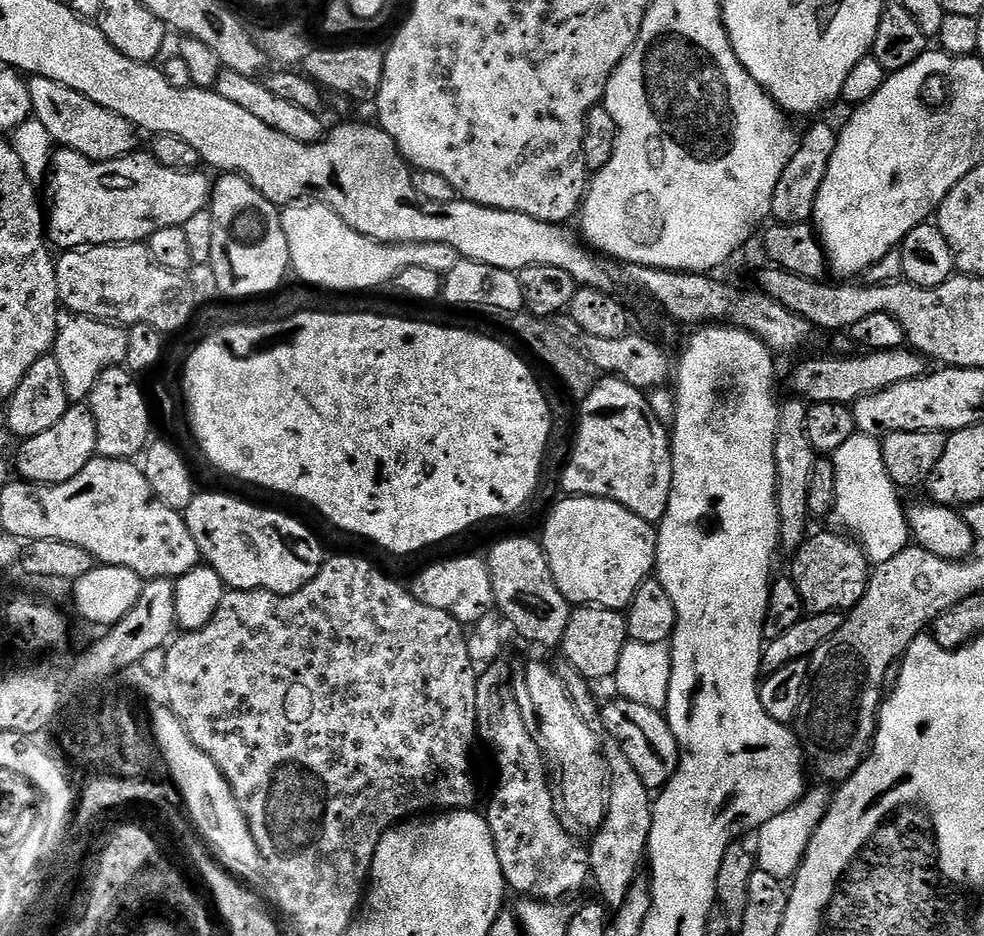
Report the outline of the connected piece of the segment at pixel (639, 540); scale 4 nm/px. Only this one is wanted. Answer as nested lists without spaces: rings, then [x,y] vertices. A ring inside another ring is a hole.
[[[565,495],[551,505],[542,547],[558,590],[573,606],[627,609],[636,588],[656,567],[657,529],[613,500]]]

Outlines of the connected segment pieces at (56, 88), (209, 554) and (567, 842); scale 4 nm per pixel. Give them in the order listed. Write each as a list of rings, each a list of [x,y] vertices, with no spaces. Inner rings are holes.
[[[37,79],[31,85],[32,111],[35,119],[50,130],[53,141],[57,145],[73,148],[88,160],[117,160],[123,156],[133,155],[137,151],[136,135],[138,129],[126,118],[106,110],[106,106],[98,106],[89,96],[83,96],[57,80]]]
[[[197,491],[196,497],[192,499],[190,506],[184,509],[182,515],[190,534],[194,534],[194,542],[198,542],[198,550],[207,567],[213,568],[225,585],[237,592],[262,590],[279,596],[294,594],[320,573],[326,559],[319,538],[302,521],[295,520],[284,512],[275,512],[272,508],[247,504],[246,501],[239,500],[236,496],[227,496],[224,492]]]
[[[500,704],[492,716],[492,744],[496,747],[496,764],[500,767],[500,777],[496,780],[496,789],[492,792],[492,801],[488,804],[486,819],[490,834],[494,838],[494,850],[502,866],[505,885],[512,888],[524,898],[545,902],[560,902],[571,892],[576,892],[590,880],[588,863],[589,849],[584,848],[560,825],[561,813],[558,811],[558,800],[554,795],[554,784],[548,781],[546,752],[541,741],[528,729],[524,716],[516,704]]]

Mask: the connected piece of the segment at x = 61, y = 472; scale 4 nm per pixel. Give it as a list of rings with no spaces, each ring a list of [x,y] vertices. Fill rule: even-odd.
[[[73,403],[58,418],[50,430],[42,430],[42,434],[34,434],[34,438],[23,441],[21,448],[14,456],[14,468],[21,481],[30,484],[61,484],[70,482],[74,474],[80,473],[90,461],[97,459],[98,426],[94,422],[94,414],[87,403]]]

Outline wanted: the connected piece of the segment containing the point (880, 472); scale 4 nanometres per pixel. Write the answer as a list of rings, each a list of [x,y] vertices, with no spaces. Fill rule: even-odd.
[[[857,434],[850,442],[838,446],[831,457],[836,468],[836,504],[831,519],[837,520],[841,524],[839,527],[858,541],[873,565],[890,562],[894,554],[910,544],[906,508],[903,503],[900,505],[901,493],[886,470],[880,445],[881,441],[875,436]]]

